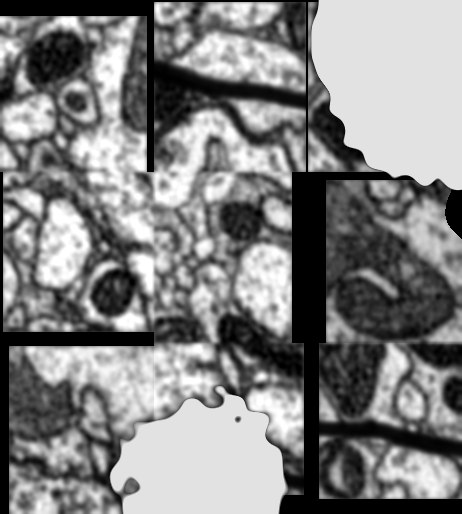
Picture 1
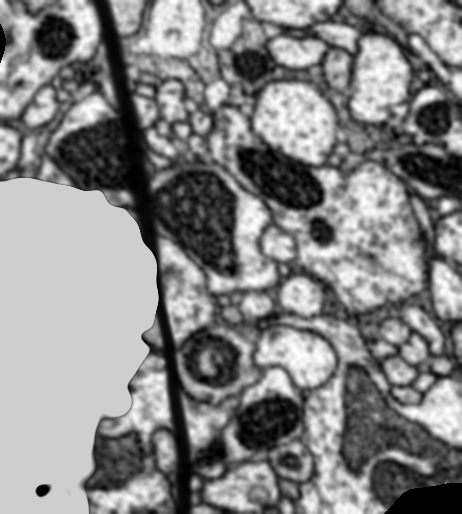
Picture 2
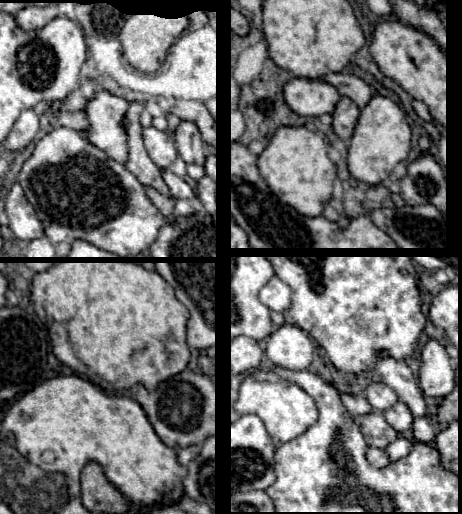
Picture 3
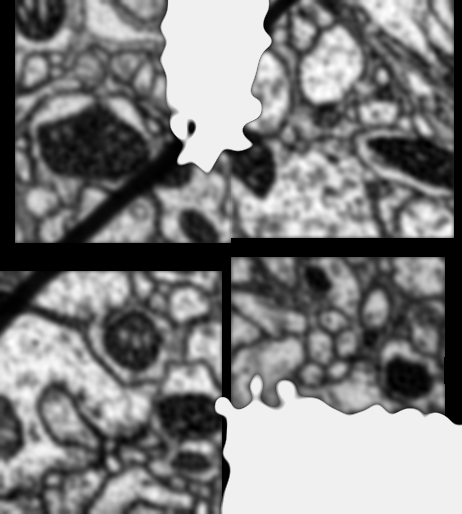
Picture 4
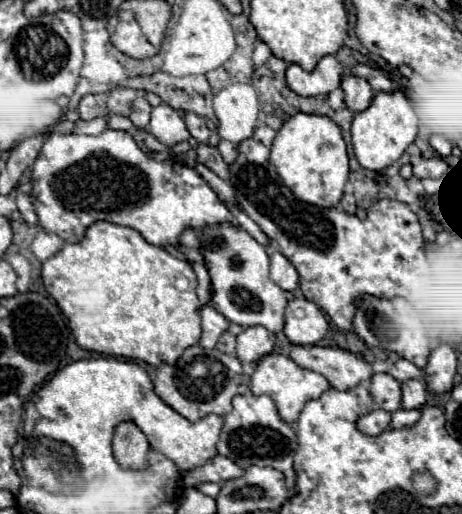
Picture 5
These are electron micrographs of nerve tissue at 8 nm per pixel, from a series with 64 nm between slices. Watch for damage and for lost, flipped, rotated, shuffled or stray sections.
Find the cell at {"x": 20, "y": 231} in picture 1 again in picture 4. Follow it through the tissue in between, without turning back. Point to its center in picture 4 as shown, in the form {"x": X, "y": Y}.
{"x": 304, "y": 31}

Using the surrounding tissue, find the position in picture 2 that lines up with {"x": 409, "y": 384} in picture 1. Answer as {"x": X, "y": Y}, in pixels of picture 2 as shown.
{"x": 273, "y": 227}

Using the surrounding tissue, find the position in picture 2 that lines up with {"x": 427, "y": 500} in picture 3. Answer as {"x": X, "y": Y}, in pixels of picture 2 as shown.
{"x": 452, "y": 431}

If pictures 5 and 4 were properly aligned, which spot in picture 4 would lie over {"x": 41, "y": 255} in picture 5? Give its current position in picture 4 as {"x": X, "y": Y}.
{"x": 31, "y": 214}

